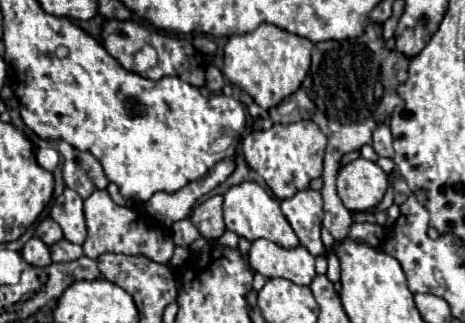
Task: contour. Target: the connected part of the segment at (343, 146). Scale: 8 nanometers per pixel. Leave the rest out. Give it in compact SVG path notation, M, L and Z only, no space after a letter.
M369 23L365 33L361 35L361 43L359 39L347 39L343 41L343 51L341 41L315 43L313 63L303 83L303 95L313 101L313 105L309 107L311 113L309 119L315 121L327 135L327 153L324 157L323 189L321 189L325 201L323 227L329 229L335 241L347 237L349 227L353 225L353 217L345 209L335 189L337 163L345 153L369 145L375 125L381 125L385 119L391 117L395 105L399 103L397 87L407 79L407 67L409 59L405 59L397 51L385 49L385 43L381 39L381 25Z

